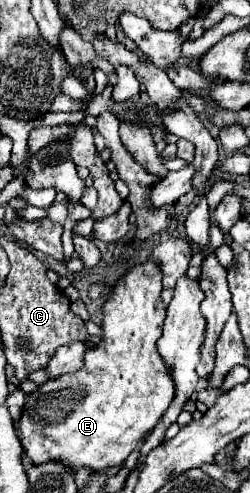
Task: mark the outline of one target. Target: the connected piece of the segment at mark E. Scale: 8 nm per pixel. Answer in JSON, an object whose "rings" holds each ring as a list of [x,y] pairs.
{"rings":[[[155,262],[133,266],[117,282],[111,298],[103,306],[103,342],[99,342],[97,348],[87,350],[83,366],[77,372],[47,380],[25,398],[17,432],[25,454],[35,466],[45,464],[49,460],[61,460],[73,472],[77,472],[79,468],[89,468],[93,474],[101,474],[109,468],[117,468],[127,460],[127,456],[137,448],[141,438],[157,424],[157,420],[169,408],[175,394],[175,386],[165,362],[159,358],[157,352],[157,340],[161,338],[161,328],[165,320],[161,290],[161,272]]]}

